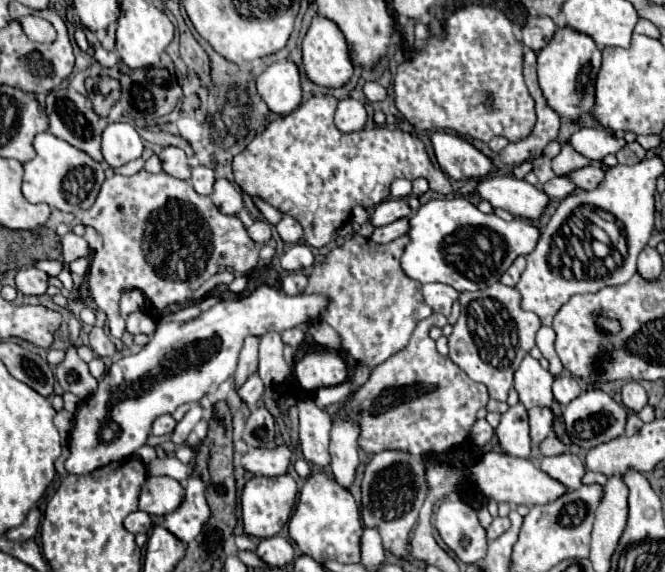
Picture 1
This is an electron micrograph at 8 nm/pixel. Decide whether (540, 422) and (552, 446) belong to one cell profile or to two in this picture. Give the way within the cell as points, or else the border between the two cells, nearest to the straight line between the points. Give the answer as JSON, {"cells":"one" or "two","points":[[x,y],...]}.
{"cells":"two","points":[[542,457],[542,454],[540,453],[541,442],[544,442],[545,438],[548,438],[548,435],[553,432]]}

